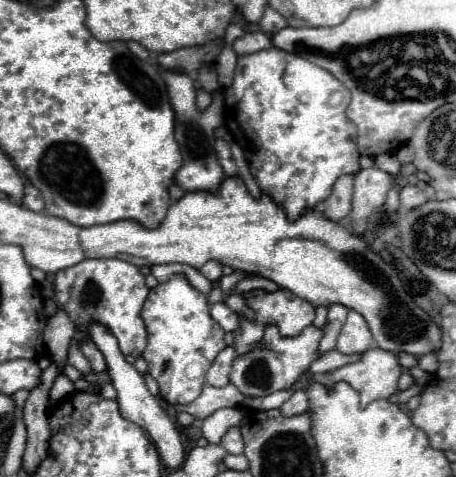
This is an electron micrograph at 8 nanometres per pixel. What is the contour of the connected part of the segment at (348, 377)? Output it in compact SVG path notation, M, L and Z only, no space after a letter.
M369 349L357 363L349 363L325 373L323 385L333 387L335 383L345 381L359 393L361 407L367 407L377 399L387 399L389 395L397 393L399 375L401 365L393 353Z

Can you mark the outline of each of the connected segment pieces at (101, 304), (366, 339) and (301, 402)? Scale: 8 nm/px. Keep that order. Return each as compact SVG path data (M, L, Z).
M85 259L55 275L55 297L61 309L83 333L79 349L85 353L95 373L105 371L107 365L103 353L89 337L89 327L93 323L107 327L109 333L117 337L123 355L133 355L133 357L143 355L147 347L147 331L141 319L141 307L147 295L149 295L149 287L145 285L145 277L141 275L139 267L121 259Z
M349 311L347 321L337 337L337 351L343 355L365 353L371 345L373 345L373 337L365 319L359 313Z
M301 389L301 391L295 391L291 395L291 399L287 399L283 405L281 405L281 411L283 415L291 417L291 415L301 415L309 409L309 397L307 397L307 391Z

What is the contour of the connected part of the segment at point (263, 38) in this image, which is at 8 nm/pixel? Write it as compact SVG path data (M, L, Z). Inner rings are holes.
M253 31L253 33L245 33L243 37L233 41L233 49L237 55L247 55L247 53L257 53L263 49L271 47L271 39L269 35L265 35L263 31Z

